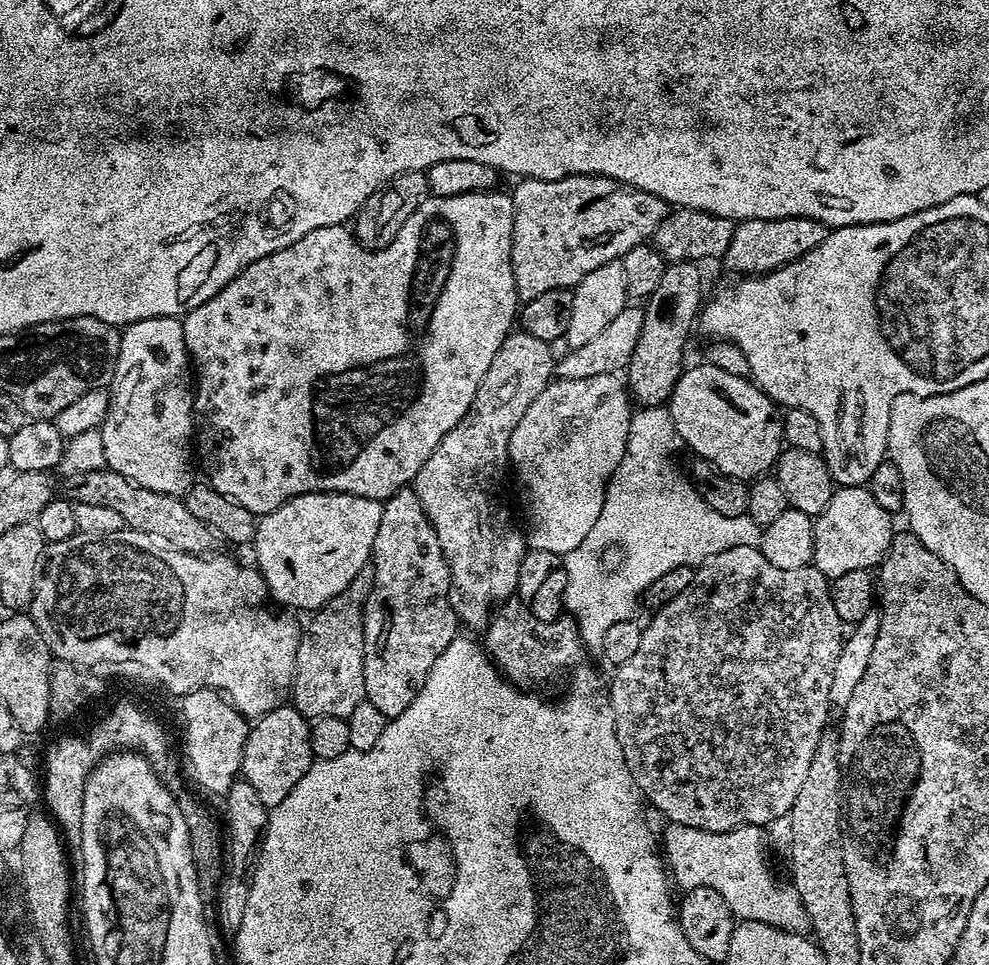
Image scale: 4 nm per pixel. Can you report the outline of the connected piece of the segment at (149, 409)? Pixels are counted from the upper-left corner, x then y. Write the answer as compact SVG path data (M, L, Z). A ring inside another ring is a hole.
M159 316L146 318L127 325L120 334L120 349L118 350L118 366L110 385L108 398L108 413L104 423L99 427L102 442L106 445L106 462L113 472L122 474L132 483L142 486L146 490L158 490L158 494L170 494L183 497L190 485L194 482L192 464L194 468L194 376L190 371L190 357L188 347L184 341L184 325L177 317Z

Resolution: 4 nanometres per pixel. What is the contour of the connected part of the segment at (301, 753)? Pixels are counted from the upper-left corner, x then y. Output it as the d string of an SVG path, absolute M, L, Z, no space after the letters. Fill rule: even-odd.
M281 706L259 717L249 727L240 771L242 778L254 786L258 798L262 798L264 805L271 810L282 802L282 798L286 798L286 794L290 794L302 774L310 770L313 759L310 721L294 706Z

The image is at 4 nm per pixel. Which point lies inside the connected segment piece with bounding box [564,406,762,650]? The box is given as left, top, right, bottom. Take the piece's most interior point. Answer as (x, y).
(653, 520)

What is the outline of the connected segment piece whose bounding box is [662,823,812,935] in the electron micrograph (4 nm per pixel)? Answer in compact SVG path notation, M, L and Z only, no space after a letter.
M669 823L666 827L668 828L664 832L664 840L662 836L662 848L669 871L671 875L673 872L677 882L682 886L681 889L690 890L698 886L710 886L726 899L726 904L730 906L733 916L741 921L762 922L776 929L800 935L811 931L812 923L797 888L785 879L779 881L766 860L763 829L759 825L744 824L730 831L698 830L697 827L673 823Z

